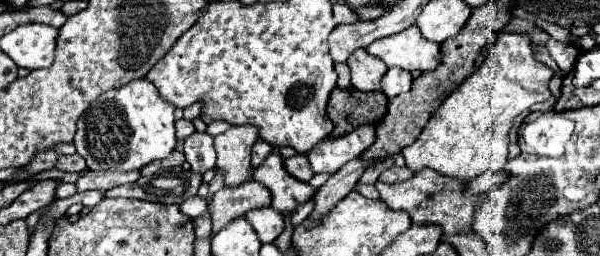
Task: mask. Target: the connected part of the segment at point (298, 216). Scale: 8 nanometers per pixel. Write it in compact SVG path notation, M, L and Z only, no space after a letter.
M310 201L310 203L306 203L306 205L302 205L298 211L294 211L292 213L292 217L290 217L290 223L294 225L294 227L298 227L308 215L310 215L310 211L312 211L312 207L314 207L314 201Z

